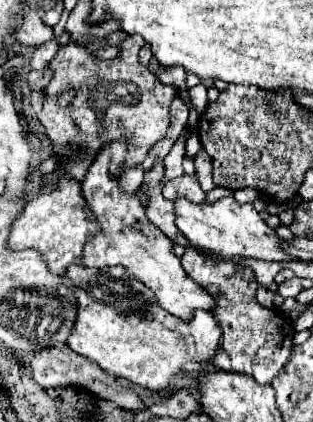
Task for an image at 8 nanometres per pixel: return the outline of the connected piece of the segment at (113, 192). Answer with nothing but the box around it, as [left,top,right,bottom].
[82,141,216,321]

